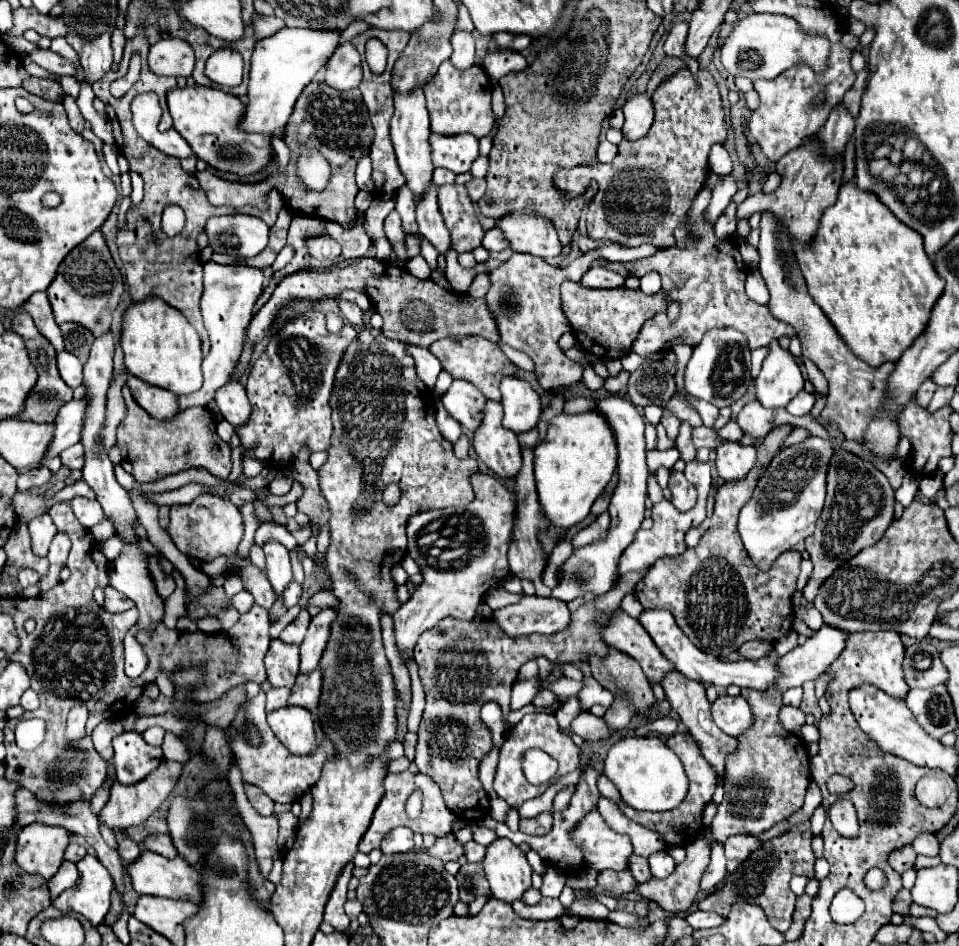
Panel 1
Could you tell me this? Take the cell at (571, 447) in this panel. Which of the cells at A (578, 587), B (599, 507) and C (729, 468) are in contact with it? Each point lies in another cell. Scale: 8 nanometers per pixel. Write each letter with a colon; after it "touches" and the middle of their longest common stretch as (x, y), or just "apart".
A: touches (613, 434)
B: touches (601, 493)
C: apart

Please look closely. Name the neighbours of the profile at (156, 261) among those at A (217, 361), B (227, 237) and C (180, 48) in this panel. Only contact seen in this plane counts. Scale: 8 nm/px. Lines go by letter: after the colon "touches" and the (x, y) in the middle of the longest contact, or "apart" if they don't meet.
A: touches (199, 303)
B: touches (205, 223)
C: touches (151, 70)

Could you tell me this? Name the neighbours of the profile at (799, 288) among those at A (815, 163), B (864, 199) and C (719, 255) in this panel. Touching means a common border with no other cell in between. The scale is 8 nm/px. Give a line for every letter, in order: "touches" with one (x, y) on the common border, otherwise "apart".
A: touches (778, 226)
B: touches (830, 322)
C: touches (781, 319)

